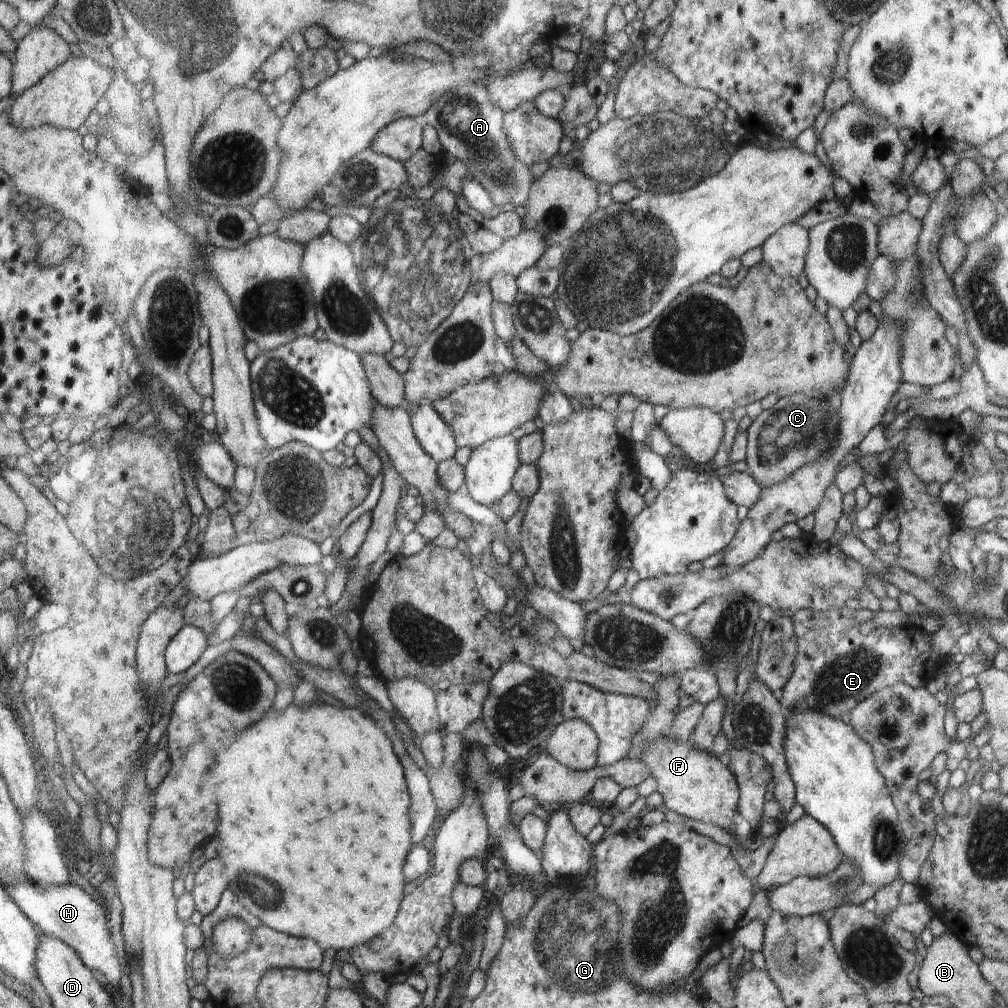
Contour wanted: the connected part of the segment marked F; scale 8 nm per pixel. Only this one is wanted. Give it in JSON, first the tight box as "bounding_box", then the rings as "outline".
{"bounding_box":[641,734,740,830],"outline":[[[667,734],[660,741],[649,743],[649,748],[641,760],[644,766],[648,766],[650,776],[656,778],[656,791],[663,797],[664,808],[692,820],[730,830],[730,824],[736,826],[734,816],[736,806],[740,803],[739,785],[728,766],[704,754],[704,751],[691,742],[672,741]]]}

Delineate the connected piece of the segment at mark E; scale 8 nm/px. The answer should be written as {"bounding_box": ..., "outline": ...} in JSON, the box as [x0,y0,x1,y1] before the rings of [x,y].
{"bounding_box":[779,607,950,717],"outline":[[[841,607],[834,611],[819,612],[805,609],[796,612],[791,620],[798,631],[798,652],[793,675],[782,688],[782,699],[779,703],[786,712],[796,707],[810,707],[817,712],[824,712],[832,717],[840,717],[845,711],[853,711],[861,702],[882,688],[904,682],[914,689],[925,688],[937,675],[943,662],[950,656],[942,656],[932,648],[932,636],[916,626],[901,628],[878,628],[864,635],[859,627],[862,622],[870,621],[875,616],[870,610],[852,610]]]}

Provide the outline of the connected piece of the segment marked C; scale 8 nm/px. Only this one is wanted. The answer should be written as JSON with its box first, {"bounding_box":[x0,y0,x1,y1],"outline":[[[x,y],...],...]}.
{"bounding_box":[745,395,840,488],"outline":[[[800,395],[781,397],[778,403],[753,420],[748,428],[745,471],[762,488],[785,482],[802,467],[821,459],[836,447],[840,434],[839,412],[831,411],[824,397]]]}

